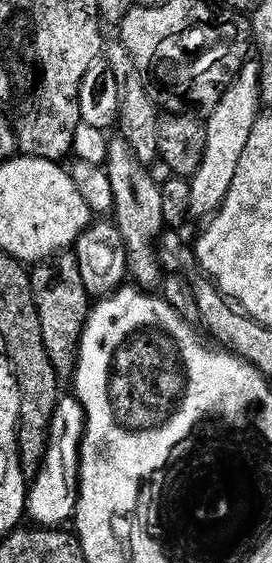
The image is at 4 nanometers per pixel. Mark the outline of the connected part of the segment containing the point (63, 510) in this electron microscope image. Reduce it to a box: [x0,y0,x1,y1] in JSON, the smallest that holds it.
[26,394,85,529]

